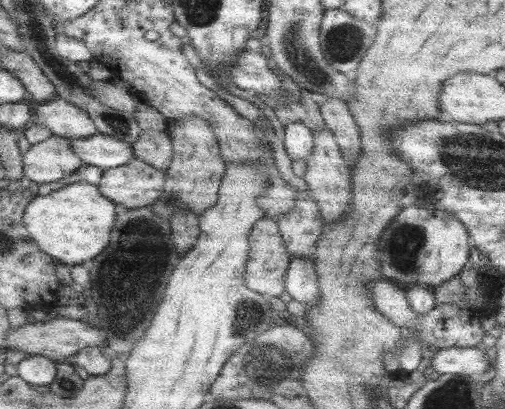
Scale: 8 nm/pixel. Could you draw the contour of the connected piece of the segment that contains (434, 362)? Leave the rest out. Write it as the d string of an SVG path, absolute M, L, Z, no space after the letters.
M439 348L429 360L429 372L439 372L441 376L461 374L479 378L487 370L487 356L477 348Z

